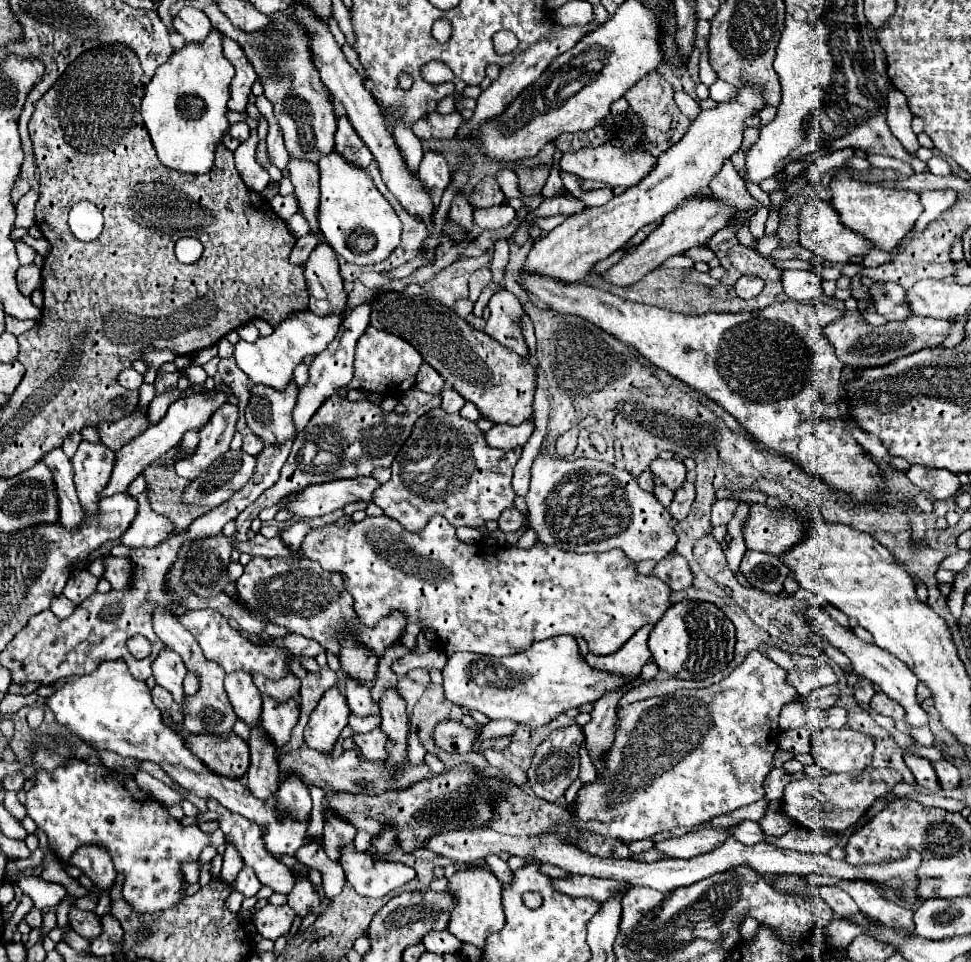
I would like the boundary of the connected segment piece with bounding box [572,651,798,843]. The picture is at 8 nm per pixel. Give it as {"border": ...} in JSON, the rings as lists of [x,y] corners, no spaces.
{"border":[[[750,651],[742,665],[712,687],[688,689],[688,693],[652,697],[626,705],[618,713],[616,741],[606,755],[604,779],[584,785],[578,793],[578,797],[604,797],[604,805],[596,819],[574,819],[574,827],[584,827],[586,831],[628,843],[650,839],[674,827],[696,827],[716,815],[732,813],[762,799],[762,783],[774,767],[772,755],[778,747],[778,715],[780,709],[794,699],[798,699],[798,693],[786,683],[786,671],[760,651]]]}

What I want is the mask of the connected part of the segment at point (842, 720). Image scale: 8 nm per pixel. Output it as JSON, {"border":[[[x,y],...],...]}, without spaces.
{"border":[[[834,705],[826,711],[826,725],[832,729],[842,729],[846,725],[846,709]]]}

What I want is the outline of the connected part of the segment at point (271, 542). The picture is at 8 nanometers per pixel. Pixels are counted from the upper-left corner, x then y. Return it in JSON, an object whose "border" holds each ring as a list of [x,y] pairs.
{"border":[[[256,535],[254,539],[246,541],[234,541],[234,549],[240,553],[248,555],[258,555],[258,557],[290,557],[290,555],[302,555],[302,553],[292,553],[280,537],[266,539],[264,535]]]}

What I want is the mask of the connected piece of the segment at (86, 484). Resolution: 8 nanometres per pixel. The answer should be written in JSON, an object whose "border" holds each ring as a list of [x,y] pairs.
{"border":[[[82,440],[72,465],[80,503],[88,513],[94,513],[98,509],[98,493],[106,487],[114,467],[114,453],[101,442]]]}

